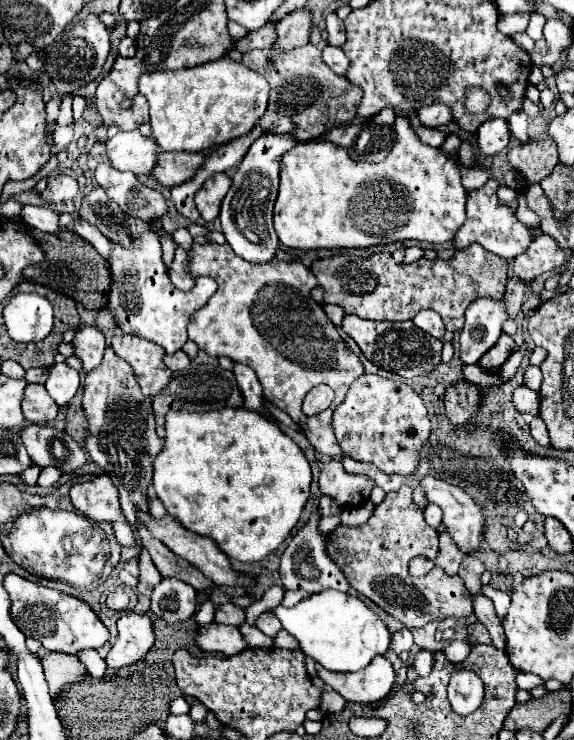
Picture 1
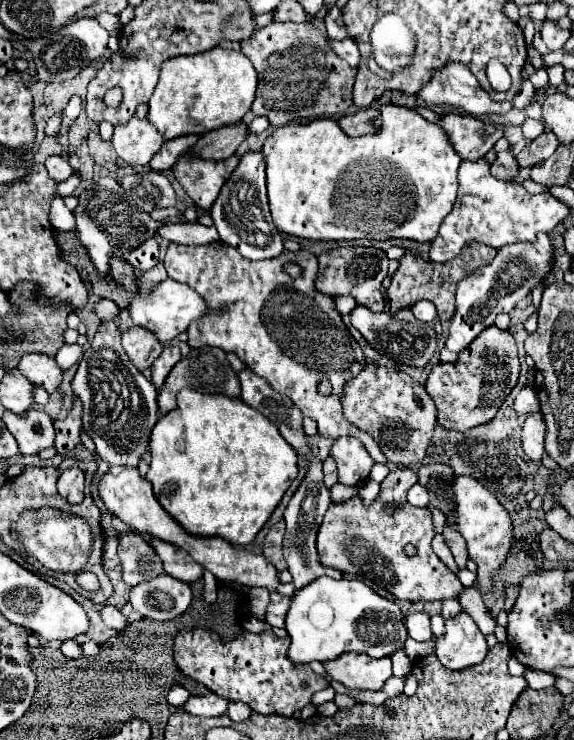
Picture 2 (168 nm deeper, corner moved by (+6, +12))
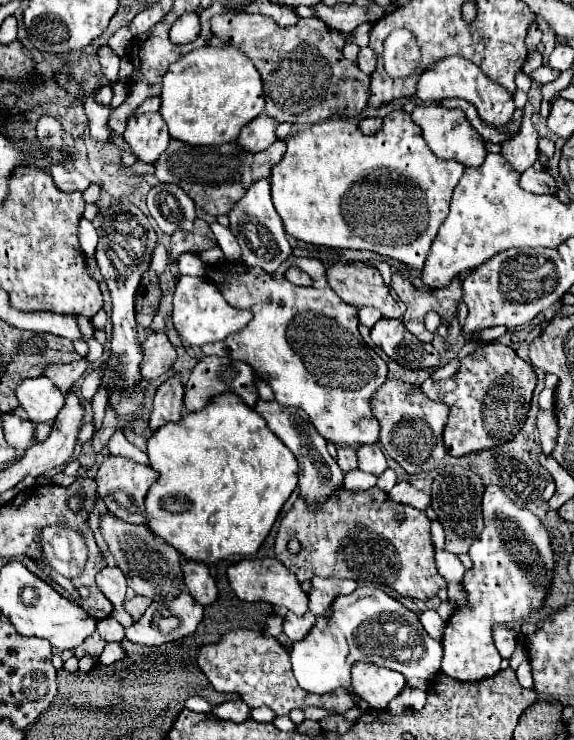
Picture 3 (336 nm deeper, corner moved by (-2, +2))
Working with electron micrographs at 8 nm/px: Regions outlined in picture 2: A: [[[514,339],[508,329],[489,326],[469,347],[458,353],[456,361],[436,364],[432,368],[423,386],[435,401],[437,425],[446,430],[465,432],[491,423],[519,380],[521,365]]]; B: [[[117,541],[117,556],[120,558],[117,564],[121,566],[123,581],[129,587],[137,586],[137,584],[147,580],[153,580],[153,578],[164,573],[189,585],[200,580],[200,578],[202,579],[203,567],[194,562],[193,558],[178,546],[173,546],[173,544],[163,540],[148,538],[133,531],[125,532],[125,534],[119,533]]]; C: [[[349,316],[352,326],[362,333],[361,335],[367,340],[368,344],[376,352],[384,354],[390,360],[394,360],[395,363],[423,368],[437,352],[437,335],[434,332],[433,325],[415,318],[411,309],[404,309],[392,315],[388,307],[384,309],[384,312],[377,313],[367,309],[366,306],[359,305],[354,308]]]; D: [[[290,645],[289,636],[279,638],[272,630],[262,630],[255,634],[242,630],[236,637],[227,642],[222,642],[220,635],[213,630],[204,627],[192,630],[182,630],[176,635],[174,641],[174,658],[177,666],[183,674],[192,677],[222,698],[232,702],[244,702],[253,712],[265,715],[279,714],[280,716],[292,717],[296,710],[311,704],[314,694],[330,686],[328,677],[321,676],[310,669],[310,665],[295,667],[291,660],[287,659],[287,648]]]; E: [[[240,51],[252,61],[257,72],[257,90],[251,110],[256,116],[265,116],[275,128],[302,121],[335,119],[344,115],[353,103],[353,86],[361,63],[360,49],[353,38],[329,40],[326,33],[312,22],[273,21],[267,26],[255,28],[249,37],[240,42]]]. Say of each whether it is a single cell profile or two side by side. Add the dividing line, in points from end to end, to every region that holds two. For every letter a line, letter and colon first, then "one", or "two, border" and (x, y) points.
A: one
B: two, border (150, 538), (150, 543), (161, 560), (165, 572)
C: one
D: one
E: two, border (329, 40), (329, 45), (333, 50), (356, 69)

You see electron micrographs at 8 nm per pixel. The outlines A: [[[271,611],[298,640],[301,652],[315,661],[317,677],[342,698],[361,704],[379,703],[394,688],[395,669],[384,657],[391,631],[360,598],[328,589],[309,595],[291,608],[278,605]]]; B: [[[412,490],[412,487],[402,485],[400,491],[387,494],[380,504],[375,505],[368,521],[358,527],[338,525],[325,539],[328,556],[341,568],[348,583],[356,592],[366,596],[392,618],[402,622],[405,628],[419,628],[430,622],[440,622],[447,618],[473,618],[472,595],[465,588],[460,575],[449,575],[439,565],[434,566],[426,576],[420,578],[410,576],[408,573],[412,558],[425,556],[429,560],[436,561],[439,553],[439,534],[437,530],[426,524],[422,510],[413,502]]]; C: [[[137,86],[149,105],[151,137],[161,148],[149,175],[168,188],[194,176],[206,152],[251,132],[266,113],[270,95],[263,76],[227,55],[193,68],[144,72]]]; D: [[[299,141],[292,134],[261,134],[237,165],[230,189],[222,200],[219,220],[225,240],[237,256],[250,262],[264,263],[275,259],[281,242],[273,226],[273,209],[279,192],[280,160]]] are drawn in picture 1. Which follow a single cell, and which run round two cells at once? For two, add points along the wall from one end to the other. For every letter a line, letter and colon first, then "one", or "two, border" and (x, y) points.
A: two, border (383, 655), (376, 655), (359, 670), (350, 672), (331, 671), (319, 663), (315, 663)
B: one
C: two, border (161, 151), (201, 151), (205, 153)
D: one

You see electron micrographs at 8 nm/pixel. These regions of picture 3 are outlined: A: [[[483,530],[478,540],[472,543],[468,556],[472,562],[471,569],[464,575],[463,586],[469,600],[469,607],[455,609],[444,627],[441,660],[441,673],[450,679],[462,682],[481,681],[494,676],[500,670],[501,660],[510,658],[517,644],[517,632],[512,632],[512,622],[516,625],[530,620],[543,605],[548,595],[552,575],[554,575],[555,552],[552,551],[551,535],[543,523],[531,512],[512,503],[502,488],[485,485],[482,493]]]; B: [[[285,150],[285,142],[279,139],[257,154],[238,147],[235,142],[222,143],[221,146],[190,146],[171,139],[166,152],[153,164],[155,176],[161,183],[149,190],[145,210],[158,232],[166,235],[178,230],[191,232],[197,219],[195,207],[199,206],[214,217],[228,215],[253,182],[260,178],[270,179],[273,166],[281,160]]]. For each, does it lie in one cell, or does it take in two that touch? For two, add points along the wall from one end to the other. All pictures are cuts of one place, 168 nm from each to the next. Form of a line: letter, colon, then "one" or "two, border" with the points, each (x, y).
A: two, border (511, 626), (505, 623), (496, 623), (491, 628), (492, 641), (502, 658)
B: two, border (161, 183), (169, 182), (177, 185), (193, 201), (195, 206)

